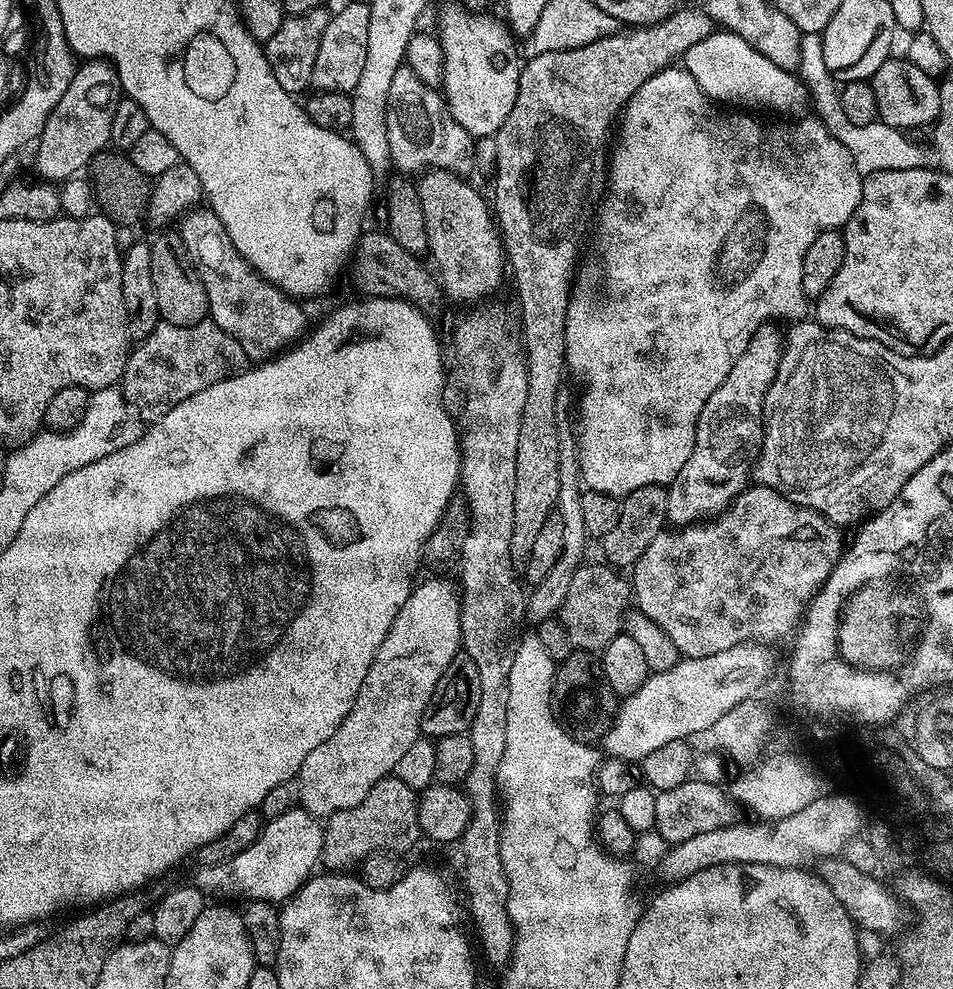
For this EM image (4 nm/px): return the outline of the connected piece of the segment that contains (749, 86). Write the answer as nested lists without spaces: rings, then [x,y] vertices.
[[[714,30],[702,42],[694,42],[682,58],[682,66],[715,103],[736,110],[769,108],[772,112],[788,112],[802,107],[809,99],[808,89],[799,75],[774,66],[766,54],[758,54],[737,32]]]

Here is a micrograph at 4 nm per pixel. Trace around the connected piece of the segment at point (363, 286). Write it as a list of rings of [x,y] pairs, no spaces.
[[[365,231],[356,243],[355,253],[350,261],[350,273],[356,288],[365,297],[386,296],[389,300],[404,300],[414,305],[423,316],[432,322],[438,321],[444,312],[446,297],[440,281],[431,271],[423,268],[417,257],[406,254],[395,238],[387,231]]]

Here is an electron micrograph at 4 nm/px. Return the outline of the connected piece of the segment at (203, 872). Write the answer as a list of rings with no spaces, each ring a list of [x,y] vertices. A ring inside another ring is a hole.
[[[303,807],[290,810],[286,814],[278,814],[278,818],[267,821],[261,827],[258,838],[253,844],[246,846],[246,850],[214,866],[199,865],[195,869],[197,872],[194,887],[205,898],[213,896],[216,899],[213,901],[216,902],[265,900],[279,905],[291,900],[296,891],[317,871],[321,863],[323,841],[321,821],[305,812]]]

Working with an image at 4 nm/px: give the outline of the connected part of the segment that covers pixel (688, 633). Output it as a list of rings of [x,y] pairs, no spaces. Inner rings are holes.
[[[753,483],[713,522],[684,531],[665,530],[650,542],[630,572],[635,607],[665,628],[677,651],[690,660],[739,644],[773,642],[799,629],[809,605],[836,569],[842,557],[836,532],[837,525],[820,512],[794,503],[779,488]]]

